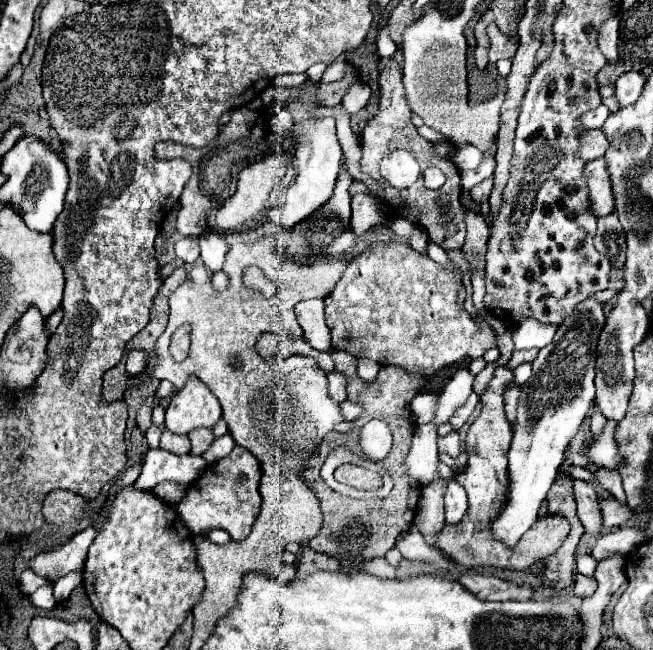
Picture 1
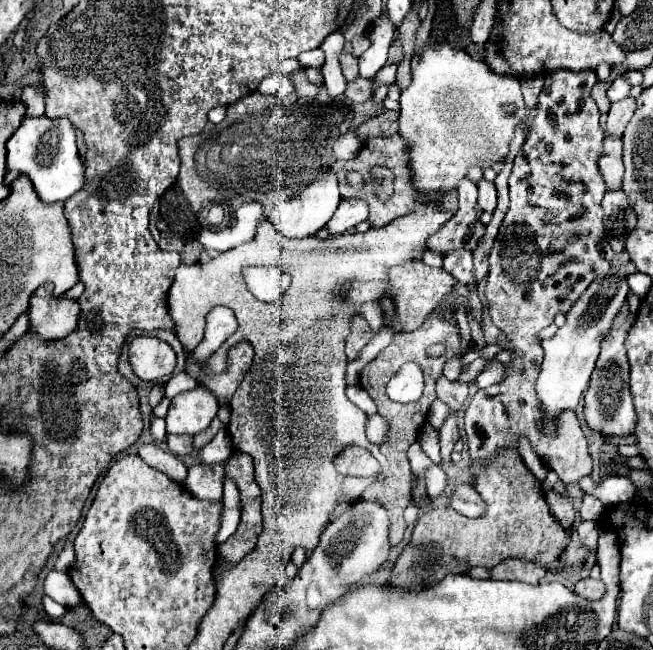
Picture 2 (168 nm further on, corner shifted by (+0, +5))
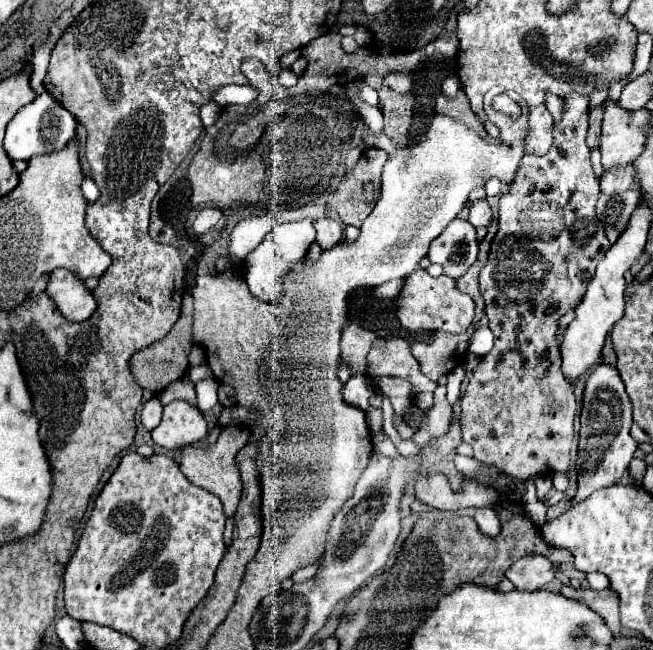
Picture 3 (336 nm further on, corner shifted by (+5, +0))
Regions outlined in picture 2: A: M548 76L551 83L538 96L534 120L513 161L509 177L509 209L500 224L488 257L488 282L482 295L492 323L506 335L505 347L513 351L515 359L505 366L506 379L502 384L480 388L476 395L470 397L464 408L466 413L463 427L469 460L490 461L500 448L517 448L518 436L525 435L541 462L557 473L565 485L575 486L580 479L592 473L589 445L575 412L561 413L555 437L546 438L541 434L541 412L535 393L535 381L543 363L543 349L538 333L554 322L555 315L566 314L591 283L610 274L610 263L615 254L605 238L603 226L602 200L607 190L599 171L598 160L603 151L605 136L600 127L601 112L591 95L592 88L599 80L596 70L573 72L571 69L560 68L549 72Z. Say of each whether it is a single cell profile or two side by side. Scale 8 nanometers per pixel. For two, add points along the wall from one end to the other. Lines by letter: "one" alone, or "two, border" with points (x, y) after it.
A: one

